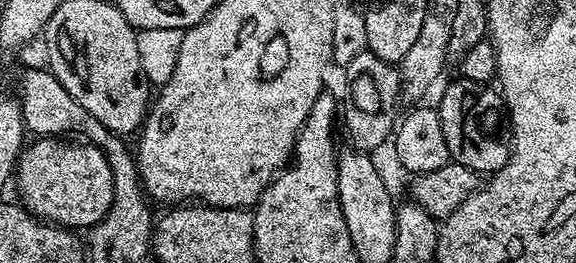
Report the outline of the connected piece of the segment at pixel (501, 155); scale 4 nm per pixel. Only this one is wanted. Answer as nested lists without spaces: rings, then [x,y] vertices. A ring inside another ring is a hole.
[[[457,79],[442,93],[436,102],[440,115],[440,127],[444,127],[444,143],[448,143],[450,160],[455,165],[463,165],[479,175],[493,175],[506,166],[510,158],[510,147],[505,140],[497,141],[482,130],[478,116],[486,113],[494,104],[499,104],[500,97],[493,88],[477,81]]]

